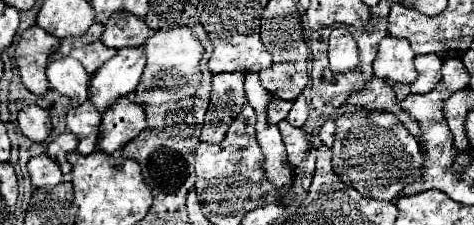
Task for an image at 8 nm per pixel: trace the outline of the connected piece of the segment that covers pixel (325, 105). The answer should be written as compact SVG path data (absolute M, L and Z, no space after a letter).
M337 25L317 29L309 37L311 51L313 51L309 105L311 105L311 113L315 111L317 115L331 115L335 107L345 103L347 91L351 91L351 87L361 87L363 81L367 81L367 75L373 75L371 67L361 67L359 69L361 73L351 73L351 75L331 73L327 63L327 39L333 27Z

